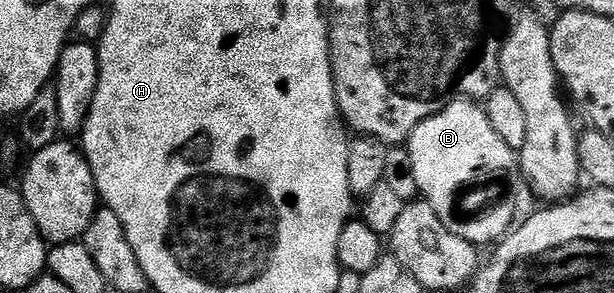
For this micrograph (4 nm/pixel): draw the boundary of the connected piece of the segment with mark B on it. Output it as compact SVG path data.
M466 99L452 101L437 115L425 119L412 131L409 148L413 159L413 176L417 179L419 188L419 197L427 201L429 207L433 207L433 211L437 211L437 219L441 219L441 223L445 223L449 232L453 235L461 235L461 239L473 243L476 247L484 247L483 245L489 244L490 241L498 242L507 236L513 225L511 220L515 217L513 202L507 201L504 205L483 209L476 217L463 217L458 205L463 189L469 188L470 185L483 185L486 181L491 180L507 181L514 173L516 176L520 172L516 150L511 149L509 143L505 143L505 139L501 139L501 135L497 135L497 131L493 131L493 123L489 123L486 108Z

